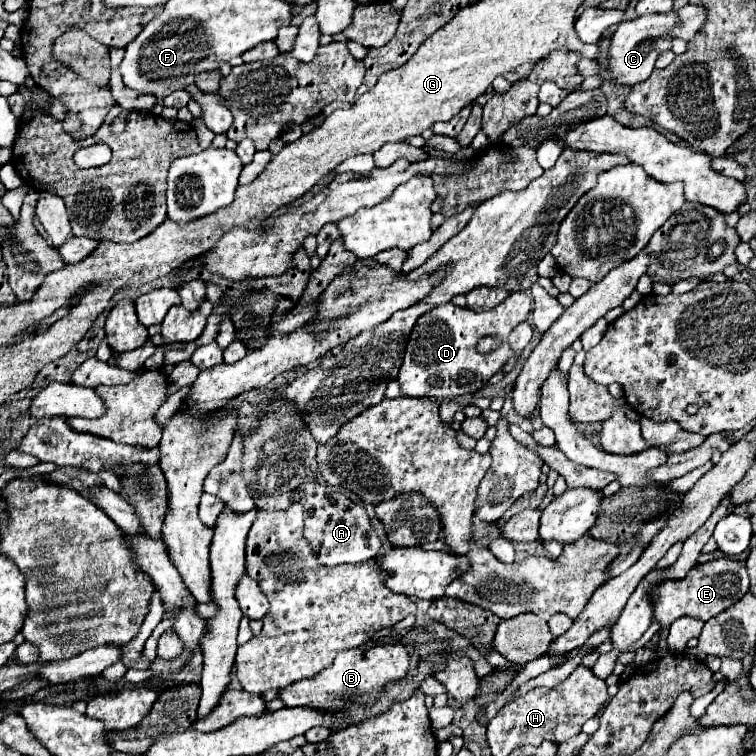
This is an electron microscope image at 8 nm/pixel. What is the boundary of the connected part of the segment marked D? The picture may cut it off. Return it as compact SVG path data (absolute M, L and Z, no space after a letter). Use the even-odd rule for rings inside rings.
M518 291L512 293L506 303L500 303L500 307L494 307L492 311L472 311L462 309L452 303L440 305L428 315L422 315L410 335L404 363L400 367L398 383L406 397L458 397L458 395L474 395L480 391L492 375L496 375L504 363L510 359L512 349L508 345L508 335L512 329L528 321L528 315L532 311L532 299L530 295ZM482 337L496 337L500 339L500 347L492 353L478 353L476 345Z

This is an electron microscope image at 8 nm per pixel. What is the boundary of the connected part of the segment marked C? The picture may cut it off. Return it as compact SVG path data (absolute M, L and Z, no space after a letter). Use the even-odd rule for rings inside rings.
M676 11L670 13L648 13L648 15L640 15L634 17L630 21L622 21L616 29L616 33L612 35L612 45L610 45L610 61L606 65L606 69L612 73L612 77L628 87L632 87L634 83L640 83L644 79L650 77L650 73L656 67L656 59L660 57L660 53L670 51L670 31L672 27L676 27L680 23ZM658 39L666 39L666 43L656 43Z

